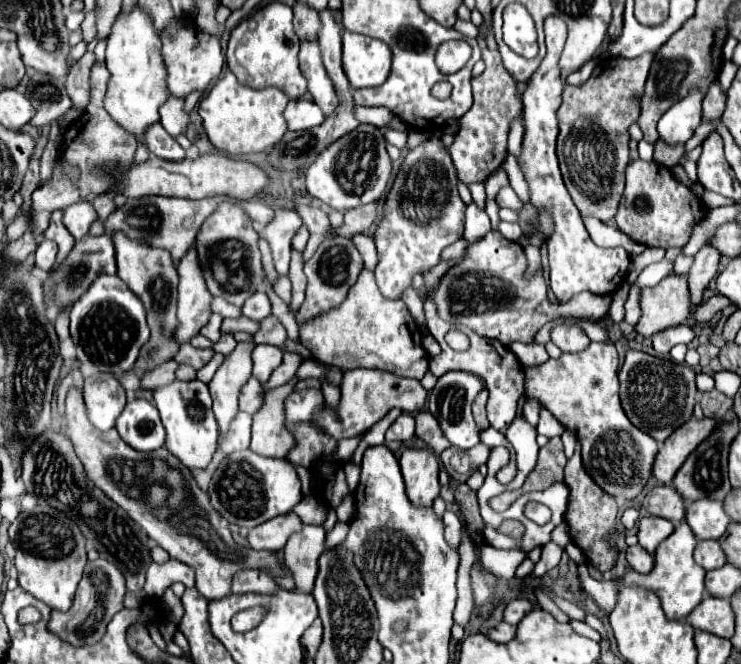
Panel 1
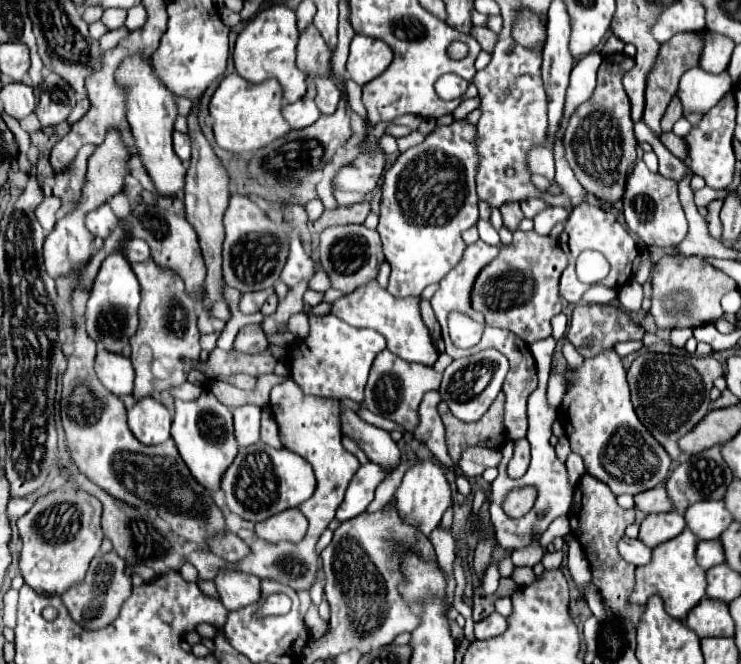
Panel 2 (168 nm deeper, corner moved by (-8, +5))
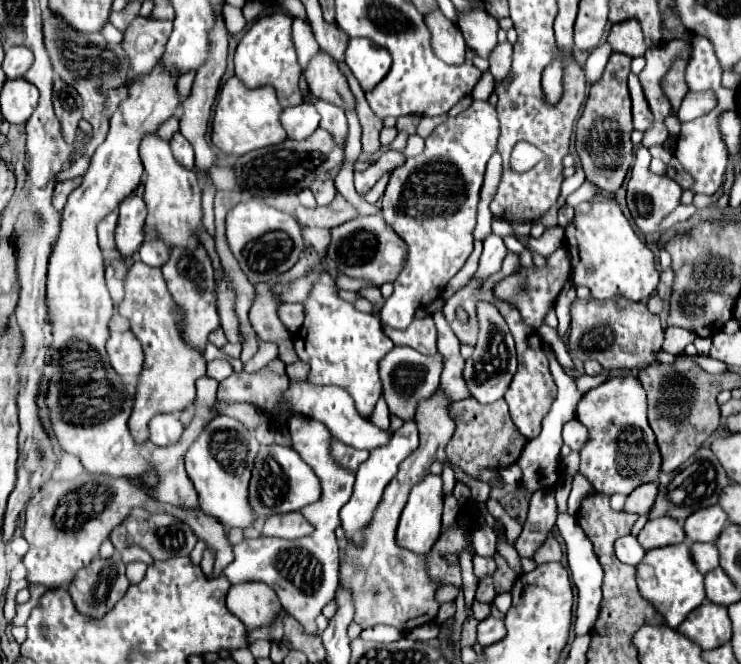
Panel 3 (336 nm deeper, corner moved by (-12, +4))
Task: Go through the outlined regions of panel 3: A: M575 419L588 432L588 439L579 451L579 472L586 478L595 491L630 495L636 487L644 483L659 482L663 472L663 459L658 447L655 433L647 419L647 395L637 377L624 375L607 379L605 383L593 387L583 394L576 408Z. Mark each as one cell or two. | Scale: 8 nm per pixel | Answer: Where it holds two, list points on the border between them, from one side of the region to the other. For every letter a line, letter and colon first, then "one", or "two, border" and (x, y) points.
A: one

